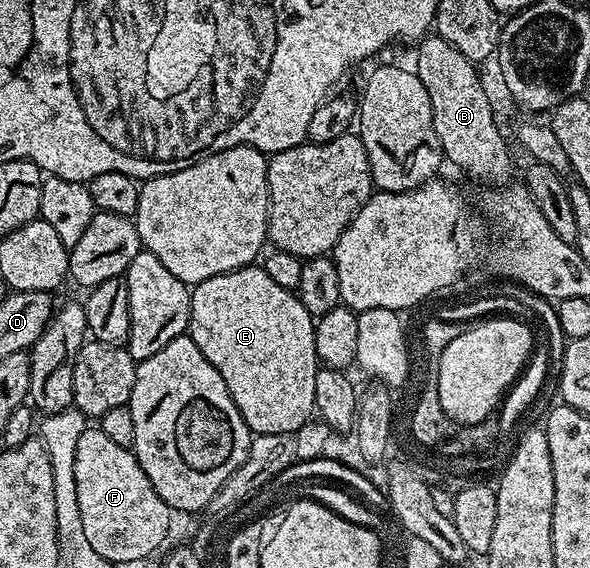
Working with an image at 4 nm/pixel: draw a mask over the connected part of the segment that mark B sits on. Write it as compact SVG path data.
M437 34L422 37L418 48L416 71L424 90L428 90L428 102L432 102L432 122L436 138L440 138L442 155L462 172L467 172L474 180L486 184L482 186L506 186L511 183L514 160L510 148L494 121L490 109L490 96L478 77L475 61L464 58L456 46L444 42Z

